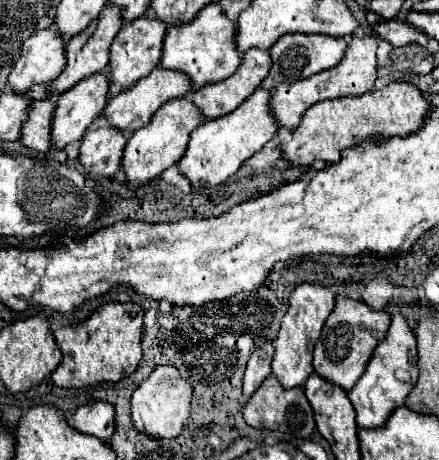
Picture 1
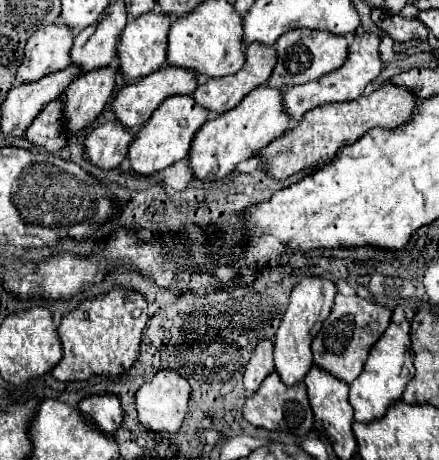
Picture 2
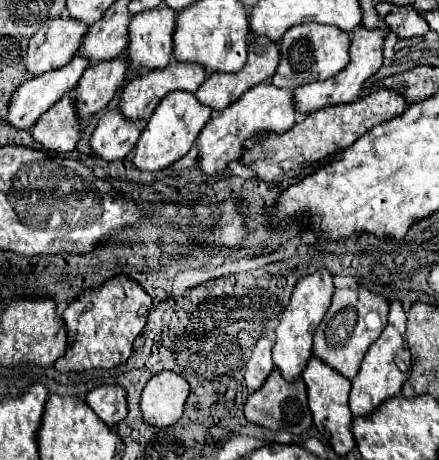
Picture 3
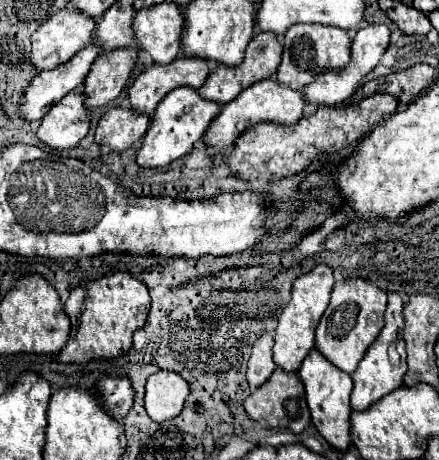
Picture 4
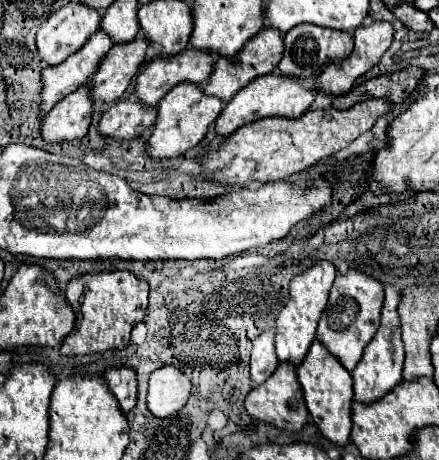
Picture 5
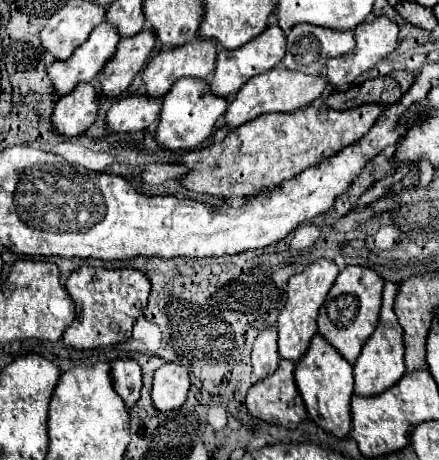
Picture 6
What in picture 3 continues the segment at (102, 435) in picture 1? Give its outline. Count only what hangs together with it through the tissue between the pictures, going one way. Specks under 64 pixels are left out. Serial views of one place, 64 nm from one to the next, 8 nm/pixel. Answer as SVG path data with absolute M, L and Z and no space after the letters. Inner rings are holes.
M100 384L86 396L88 406L108 424L116 426L122 422L128 414L128 404L126 404L126 392L118 384Z

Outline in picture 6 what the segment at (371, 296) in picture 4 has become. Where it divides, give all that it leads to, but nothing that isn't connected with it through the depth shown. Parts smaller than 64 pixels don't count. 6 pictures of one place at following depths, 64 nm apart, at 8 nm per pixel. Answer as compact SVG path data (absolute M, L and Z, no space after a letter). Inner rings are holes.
M346 266L330 288L320 312L318 312L318 332L348 360L354 362L360 354L364 342L374 332L378 324L378 312L382 304L384 280L370 268Z

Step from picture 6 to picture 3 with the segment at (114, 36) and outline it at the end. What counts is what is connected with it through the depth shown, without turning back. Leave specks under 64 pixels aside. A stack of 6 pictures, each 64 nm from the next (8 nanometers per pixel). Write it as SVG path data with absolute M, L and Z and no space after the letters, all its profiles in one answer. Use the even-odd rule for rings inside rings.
M74 56L68 66L60 68L60 70L50 70L50 72L44 72L40 76L32 76L28 78L20 88L18 92L12 96L12 102L10 102L10 112L8 112L8 122L16 128L30 128L34 126L34 122L52 106L56 104L62 96L66 96L68 92L72 92L80 80L80 76L84 74L84 70L88 68L88 60L84 60L82 56Z

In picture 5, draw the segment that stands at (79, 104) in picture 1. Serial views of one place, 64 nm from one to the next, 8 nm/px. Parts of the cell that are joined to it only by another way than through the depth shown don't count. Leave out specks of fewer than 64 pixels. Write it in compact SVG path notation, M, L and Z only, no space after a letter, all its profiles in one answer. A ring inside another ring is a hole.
M136 36L136 40L128 44L114 44L108 56L102 60L98 72L92 76L92 98L102 102L116 102L142 66L148 46L150 44L144 40L144 36Z

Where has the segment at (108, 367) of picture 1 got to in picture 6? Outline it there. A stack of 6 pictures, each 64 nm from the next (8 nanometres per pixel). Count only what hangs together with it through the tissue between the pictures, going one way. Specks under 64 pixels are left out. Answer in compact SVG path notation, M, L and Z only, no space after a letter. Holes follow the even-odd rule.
M82 266L70 274L66 288L76 302L76 318L64 332L64 344L70 348L86 350L106 344L118 344L130 338L132 324L146 308L150 294L150 280L134 268L92 268Z

